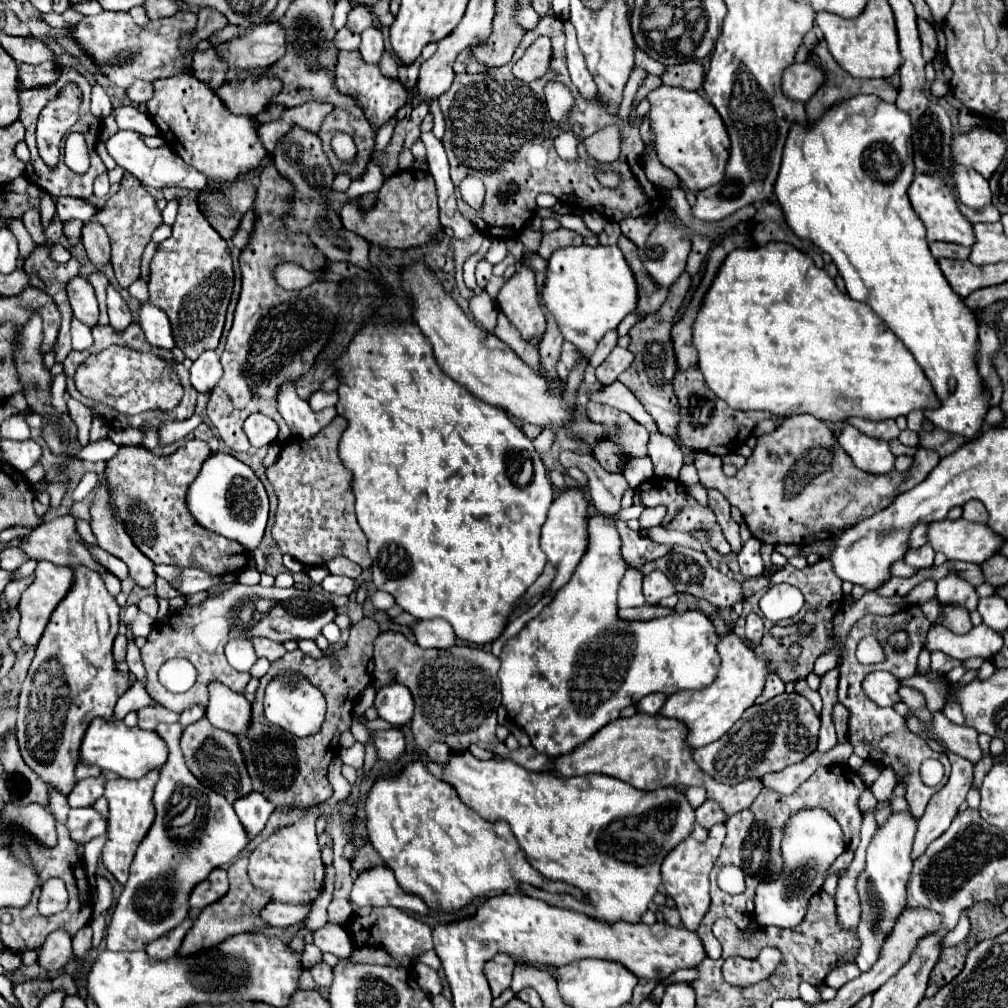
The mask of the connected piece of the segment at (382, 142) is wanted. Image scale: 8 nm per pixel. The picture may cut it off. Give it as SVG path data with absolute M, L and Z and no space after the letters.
M393 116L387 124L383 124L383 126L379 128L379 132L377 132L377 144L375 144L375 150L383 150L383 148L389 144L395 124L397 124L397 116Z

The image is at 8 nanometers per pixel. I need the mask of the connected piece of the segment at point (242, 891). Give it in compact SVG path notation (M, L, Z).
M239 858L235 860L231 866L229 866L229 882L231 882L231 888L229 892L217 900L215 904L207 906L201 910L199 918L195 920L193 928L187 932L185 940L183 940L183 946L177 954L183 954L183 956L189 956L193 952L199 952L203 948L209 948L213 944L219 944L223 942L225 938L233 936L233 934L243 934L243 932L253 932L253 930L261 930L261 928L267 928L265 922L261 922L261 910L271 902L271 894L265 894L265 890L257 890L249 876L247 876L247 858Z

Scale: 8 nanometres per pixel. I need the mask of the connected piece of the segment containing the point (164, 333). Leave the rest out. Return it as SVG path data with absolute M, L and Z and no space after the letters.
M141 304L141 312L139 312L139 324L147 336L147 342L157 346L157 348L175 348L173 342L173 334L171 334L171 326L169 326L169 318L167 314L153 306L153 304Z

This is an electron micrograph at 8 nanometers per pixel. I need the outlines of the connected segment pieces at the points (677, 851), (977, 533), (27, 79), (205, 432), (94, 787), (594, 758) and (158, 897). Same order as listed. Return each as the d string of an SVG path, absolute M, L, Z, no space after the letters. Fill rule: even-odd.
M713 826L709 830L709 838L711 842L697 842L693 838L685 838L683 842L679 842L663 860L661 864L661 880L663 886L667 890L667 894L675 900L675 908L681 914L681 922L687 930L697 930L703 916L709 910L711 898L709 898L709 872L719 856L719 850L723 846L723 838L725 838L725 826Z
M941 520L929 524L929 544L935 552L943 552L949 560L981 564L997 554L1005 542L987 524L959 520Z
M41 62L37 66L33 66L33 64L19 64L17 78L21 80L23 88L37 88L37 86L51 86L51 84L55 84L59 80L59 74L61 74L61 68L55 62Z
M199 426L197 428L197 432L191 432L191 436L187 436L185 440L205 440L209 446L211 446L211 450L213 452L217 452L217 446L219 446L219 442L217 442L217 438L213 436L213 432L211 432L211 428L209 426Z
M97 776L97 778L85 778L79 780L73 788L73 792L69 794L69 806L71 808L85 808L85 806L93 806L97 798L103 796L103 786L105 786L105 778Z
M637 712L631 718L617 718L609 722L589 742L585 742L585 746L577 748L571 754L555 758L553 764L555 772L563 778L583 774L605 774L619 778L635 786L637 790L649 790L649 792L665 786L703 786L709 798L717 800L723 806L727 816L737 814L745 806L749 806L749 802L753 802L763 788L761 778L751 778L735 786L715 782L693 762L691 748L687 746L685 724L675 718L665 718L661 714L651 716L645 712Z
M157 724L155 732L167 742L169 746L169 760L159 770L159 782L157 782L154 794L153 805L156 810L155 822L137 848L135 860L131 864L131 876L125 884L125 890L121 892L117 906L113 910L111 924L107 928L105 936L105 948L119 952L119 950L145 950L145 946L169 930L183 922L189 912L189 894L193 886L203 882L207 874L215 868L221 868L229 862L233 862L239 852L249 844L249 836L241 822L237 820L237 814L233 806L217 792L205 788L185 766L179 738L181 738L181 724ZM177 790L201 790L201 806L209 808L207 814L207 826L201 832L199 842L179 842L173 840L167 832L167 812L173 794Z

